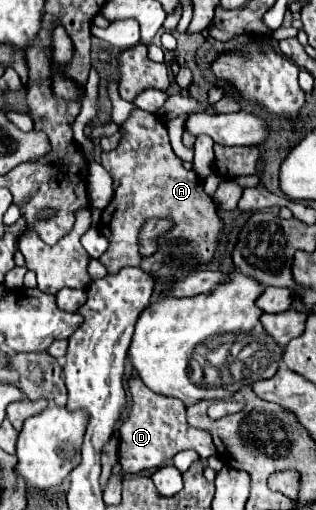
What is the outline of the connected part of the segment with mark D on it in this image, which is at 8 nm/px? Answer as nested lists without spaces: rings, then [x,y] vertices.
[[[140,377],[128,379],[128,389],[132,395],[132,407],[126,421],[120,425],[120,463],[126,473],[140,473],[142,469],[158,469],[168,463],[176,453],[192,449],[200,459],[208,459],[216,453],[212,435],[202,429],[194,429],[186,421],[186,405],[180,399],[164,397],[150,391]]]

